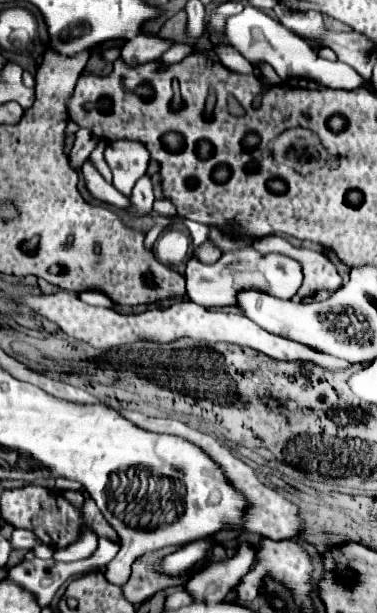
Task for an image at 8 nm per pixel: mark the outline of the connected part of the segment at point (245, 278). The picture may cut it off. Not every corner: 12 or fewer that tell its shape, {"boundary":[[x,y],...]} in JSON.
{"boundary":[[225,252],[189,260],[187,296],[203,308],[259,290],[291,300],[303,282],[295,258]]}

